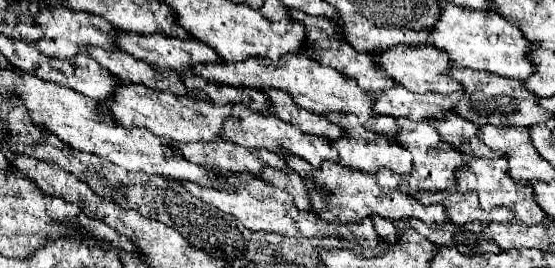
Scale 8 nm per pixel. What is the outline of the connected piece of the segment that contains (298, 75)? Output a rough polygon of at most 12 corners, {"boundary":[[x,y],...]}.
{"boundary":[[305,55],[195,65],[227,85],[271,85],[313,113],[355,113],[363,127],[395,133],[349,77]]}

